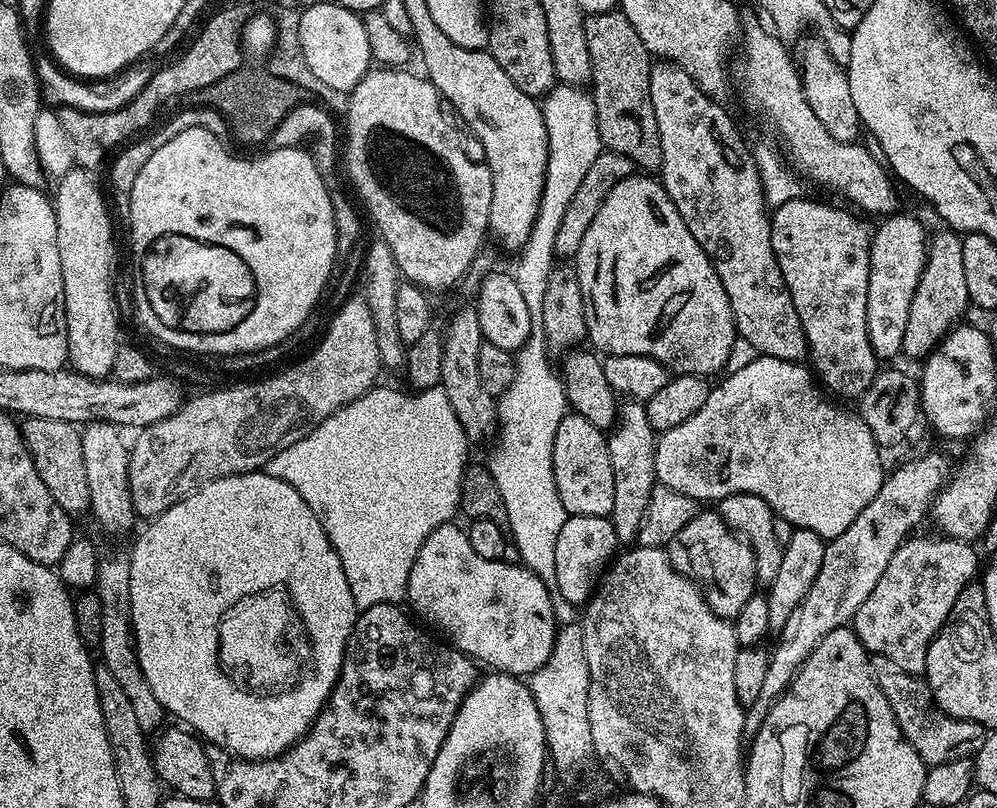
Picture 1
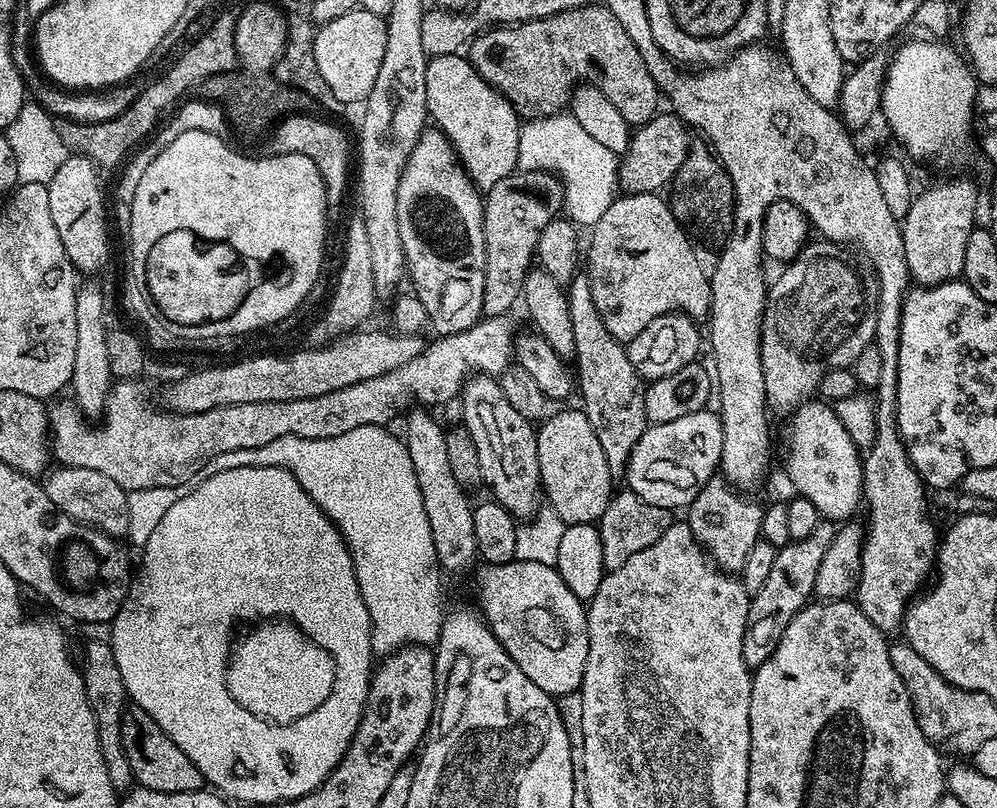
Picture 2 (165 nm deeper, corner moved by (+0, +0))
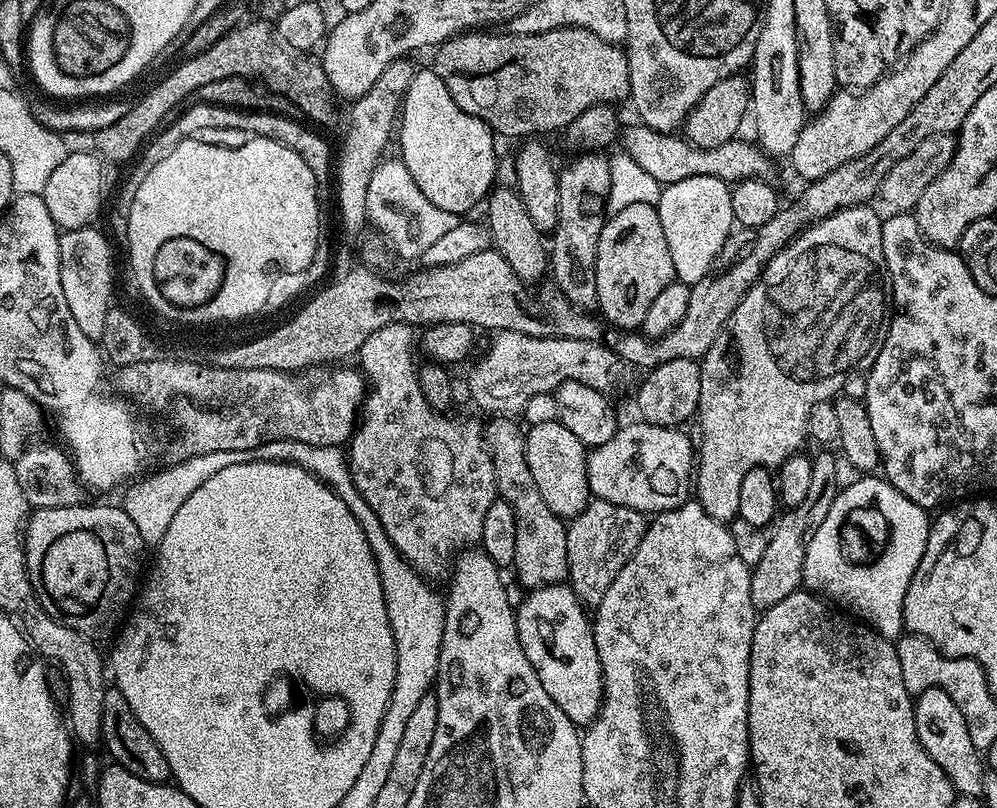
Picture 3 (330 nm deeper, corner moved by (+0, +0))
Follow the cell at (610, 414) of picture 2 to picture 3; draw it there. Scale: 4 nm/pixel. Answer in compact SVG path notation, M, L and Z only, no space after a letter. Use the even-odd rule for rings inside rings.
M584 152L576 156L565 168L561 167L558 172L558 222L555 232L550 236L550 276L553 276L555 287L559 288L563 296L572 304L578 304L585 310L595 309L598 305L598 282L596 281L596 255L598 254L598 242L604 229L606 209L608 207L608 195L610 194L610 159L600 152Z

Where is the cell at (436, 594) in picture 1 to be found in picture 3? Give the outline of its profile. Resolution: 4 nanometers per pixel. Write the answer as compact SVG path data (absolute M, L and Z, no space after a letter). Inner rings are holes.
M567 583L533 588L515 609L518 642L542 682L542 690L577 726L587 726L604 701L604 671L598 658L589 613Z

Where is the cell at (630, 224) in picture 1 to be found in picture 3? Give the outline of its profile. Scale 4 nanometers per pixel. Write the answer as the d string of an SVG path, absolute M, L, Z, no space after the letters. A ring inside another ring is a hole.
M653 205L626 206L626 210L618 210L605 219L596 255L598 312L613 329L639 329L646 310L650 310L650 302L675 280L670 246L666 246L666 234L662 234L662 222Z

